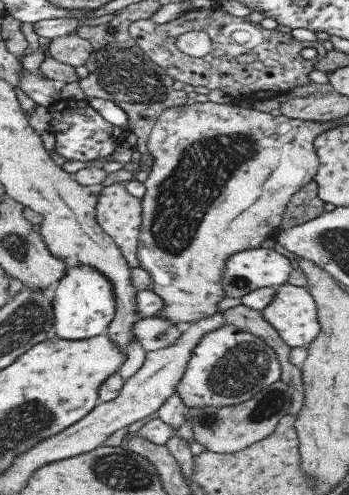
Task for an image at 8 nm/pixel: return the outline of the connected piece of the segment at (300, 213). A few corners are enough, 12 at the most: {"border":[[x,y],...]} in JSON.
{"border":[[318,183],[294,195],[281,229],[308,222],[326,211]]}

